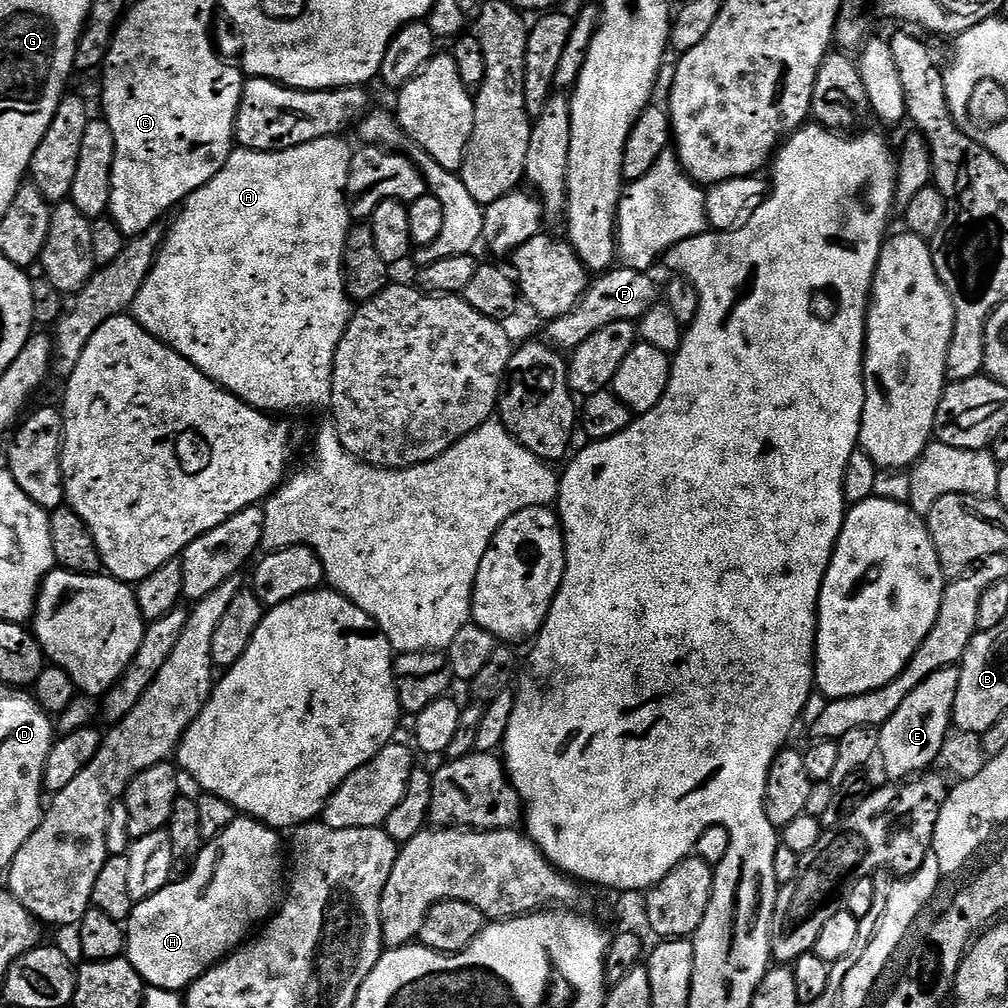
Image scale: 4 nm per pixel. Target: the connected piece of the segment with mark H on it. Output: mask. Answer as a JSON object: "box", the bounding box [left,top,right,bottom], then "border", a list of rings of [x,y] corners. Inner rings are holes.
{"box":[126,818,286,993],"border":[[[237,818],[229,828],[222,830],[220,836],[216,836],[213,840],[205,843],[204,849],[199,852],[191,865],[191,868],[193,868],[189,876],[184,876],[181,880],[179,878],[173,879],[165,888],[158,890],[158,894],[139,901],[133,907],[132,916],[126,921],[126,959],[132,963],[134,970],[138,970],[138,974],[144,979],[148,988],[161,988],[167,992],[183,993],[199,976],[206,974],[206,970],[210,970],[215,964],[219,964],[231,952],[235,952],[241,944],[245,943],[249,939],[250,933],[248,931],[252,927],[255,929],[261,922],[275,916],[276,909],[280,907],[286,895],[286,856],[285,853],[284,856],[280,853],[280,836],[281,833],[277,829],[270,828],[267,824],[261,824],[258,820]]]}

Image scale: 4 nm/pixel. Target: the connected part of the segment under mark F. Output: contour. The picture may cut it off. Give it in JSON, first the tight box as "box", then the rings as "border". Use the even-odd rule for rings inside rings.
{"box":[547,266,662,350],"border":[[[613,266],[607,272],[599,273],[589,283],[583,298],[578,302],[578,306],[574,306],[574,310],[570,310],[570,314],[547,321],[547,343],[557,350],[571,350],[582,346],[582,342],[586,342],[590,334],[598,334],[602,326],[610,326],[610,322],[640,321],[651,308],[657,307],[662,296],[661,289],[658,284],[656,288],[652,278],[649,273],[623,266]]]}

